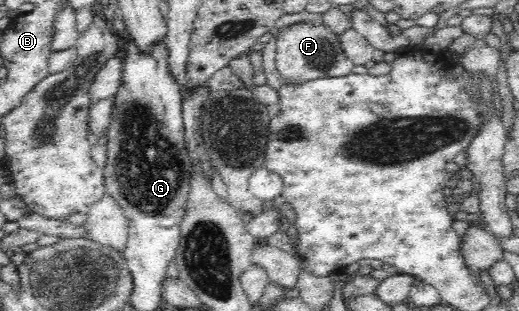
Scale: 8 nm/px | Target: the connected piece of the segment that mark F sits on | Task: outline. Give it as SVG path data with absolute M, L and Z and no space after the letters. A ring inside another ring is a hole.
M301 21L279 29L275 37L276 68L283 84L301 83L312 79L335 78L349 75L354 63L341 47L340 35L327 24Z

